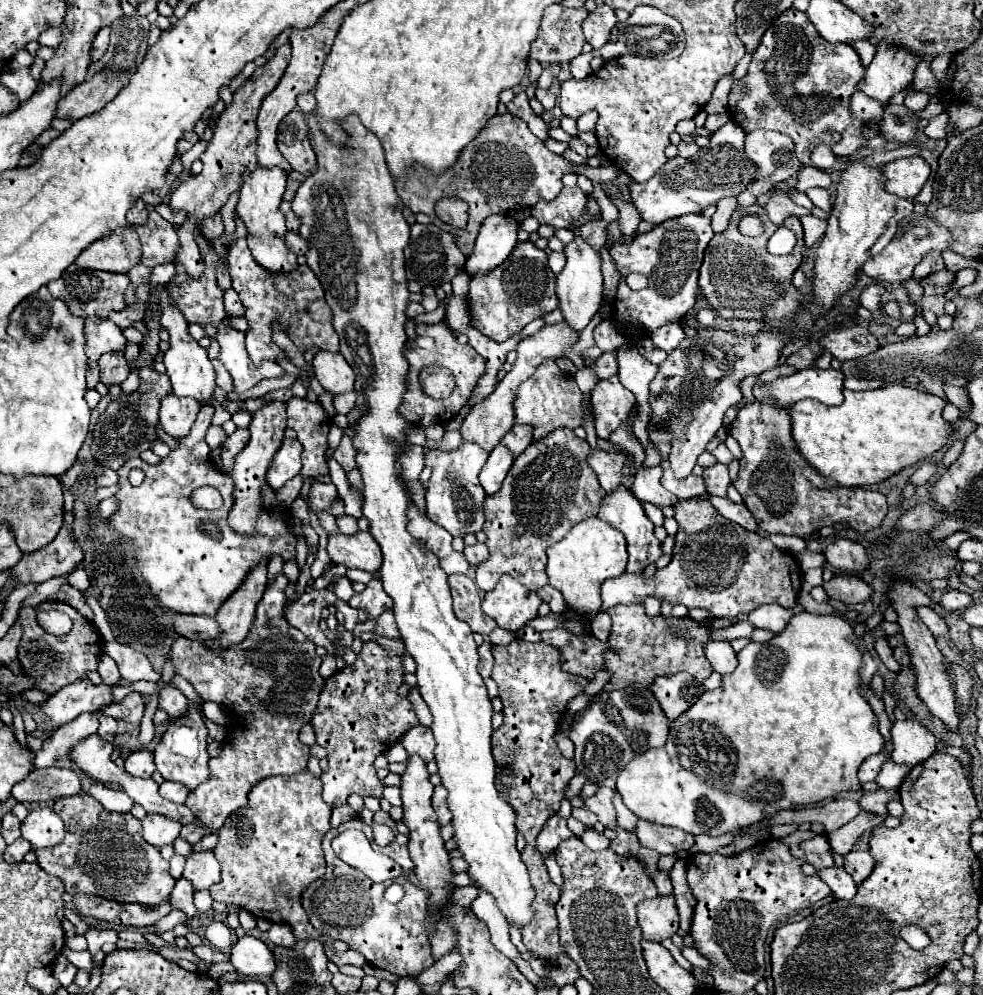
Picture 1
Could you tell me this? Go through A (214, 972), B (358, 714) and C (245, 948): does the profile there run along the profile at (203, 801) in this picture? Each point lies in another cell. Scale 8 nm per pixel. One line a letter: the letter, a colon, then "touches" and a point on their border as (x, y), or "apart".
A: apart
B: touches (318, 700)
C: apart

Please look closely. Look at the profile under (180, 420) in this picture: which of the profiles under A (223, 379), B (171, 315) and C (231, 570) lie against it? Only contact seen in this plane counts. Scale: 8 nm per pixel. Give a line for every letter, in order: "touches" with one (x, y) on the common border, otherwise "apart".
A: apart
B: touches (188, 396)
C: touches (192, 425)

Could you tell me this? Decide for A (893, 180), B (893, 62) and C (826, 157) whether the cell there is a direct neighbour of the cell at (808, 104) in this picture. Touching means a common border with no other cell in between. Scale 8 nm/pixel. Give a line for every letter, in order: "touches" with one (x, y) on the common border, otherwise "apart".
A: apart
B: touches (863, 79)
C: touches (825, 144)

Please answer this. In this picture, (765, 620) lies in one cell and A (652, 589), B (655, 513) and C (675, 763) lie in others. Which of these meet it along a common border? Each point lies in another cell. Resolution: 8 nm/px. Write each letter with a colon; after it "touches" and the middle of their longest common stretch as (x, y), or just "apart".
A: touches (772, 603)
B: apart
C: touches (789, 621)

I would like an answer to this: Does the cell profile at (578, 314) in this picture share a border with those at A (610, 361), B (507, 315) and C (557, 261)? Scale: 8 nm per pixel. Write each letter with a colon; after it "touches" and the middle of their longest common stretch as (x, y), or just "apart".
A: apart
B: touches (555, 291)
C: touches (564, 264)

